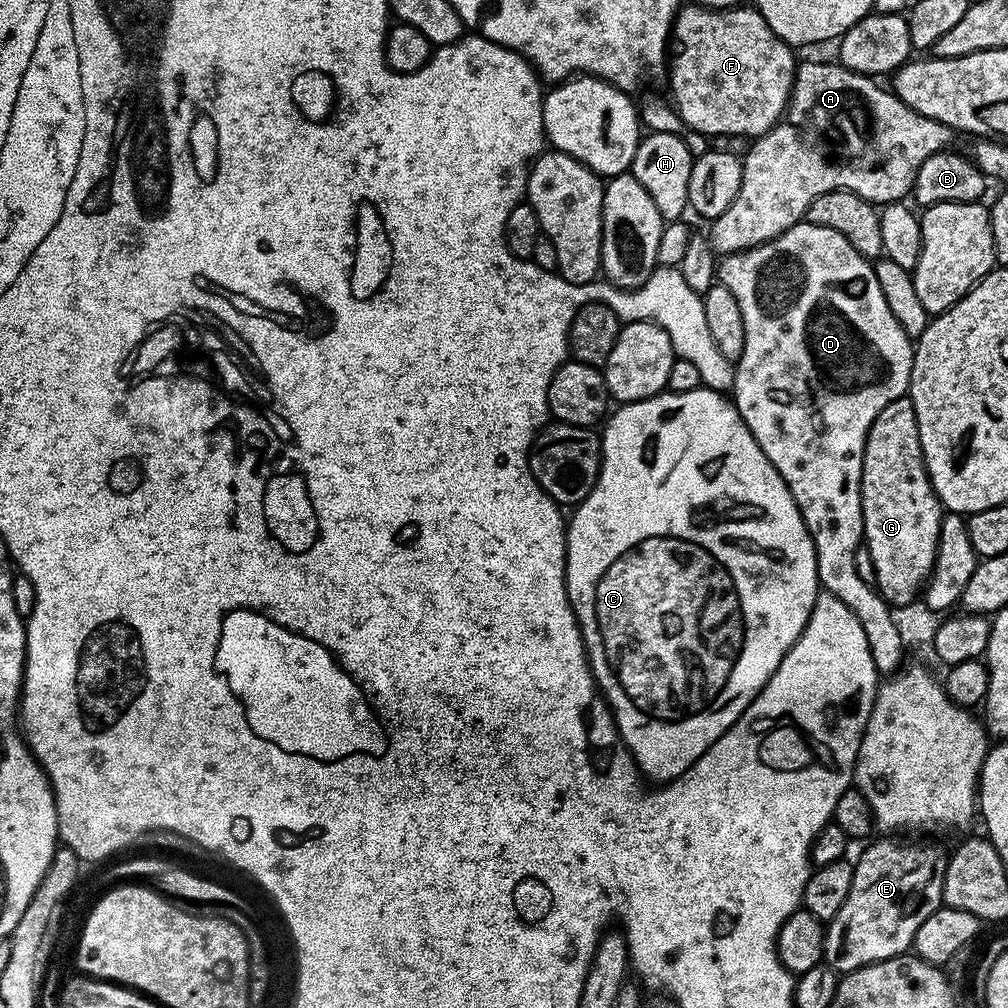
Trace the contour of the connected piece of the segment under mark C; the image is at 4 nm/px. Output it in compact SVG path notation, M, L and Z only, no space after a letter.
M703 386L685 392L665 390L659 396L624 402L617 408L620 409L616 413L613 411L603 425L600 472L593 488L583 501L575 505L573 512L576 513L566 520L564 584L568 588L572 612L580 624L584 650L592 666L596 687L612 710L624 747L649 781L667 782L678 779L748 709L748 704L764 689L784 655L792 649L808 625L814 602L820 597L822 589L814 542L806 522L782 474L778 474L770 458L762 454L762 446L758 446L754 434L750 434L735 403L727 395Z

